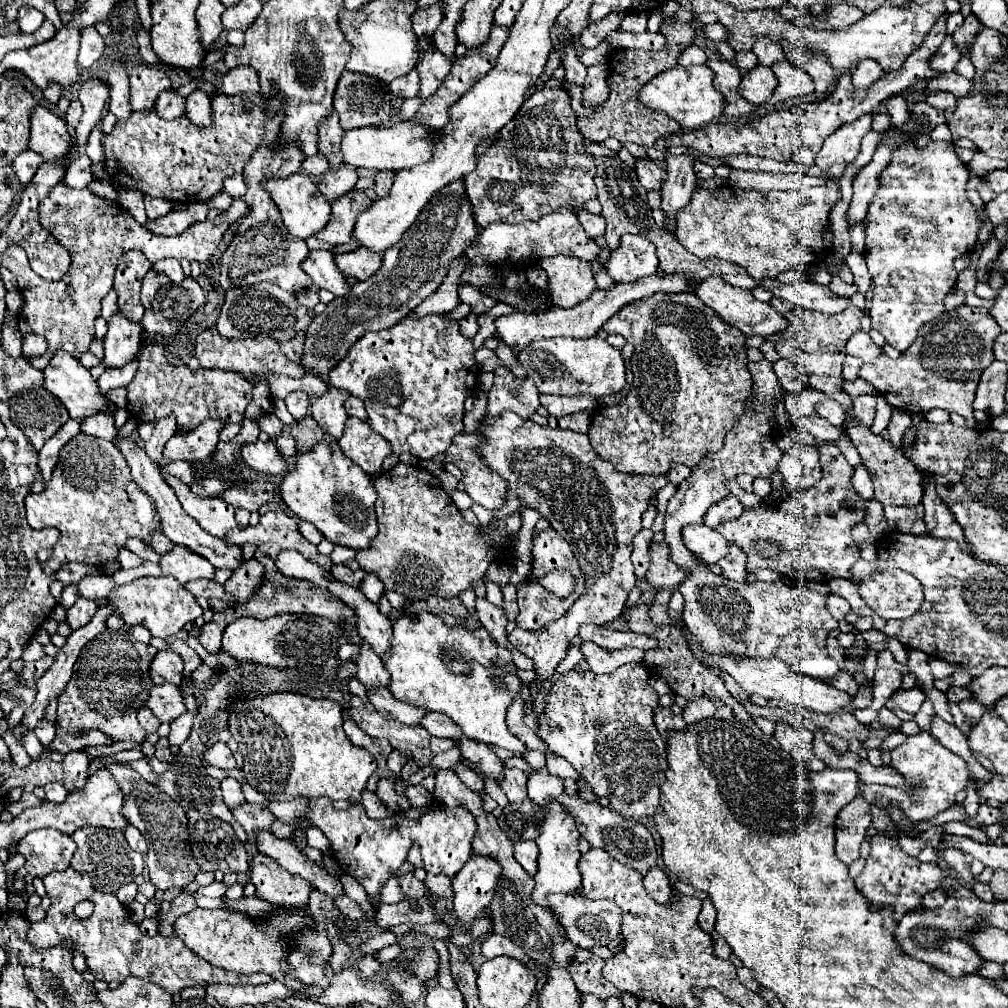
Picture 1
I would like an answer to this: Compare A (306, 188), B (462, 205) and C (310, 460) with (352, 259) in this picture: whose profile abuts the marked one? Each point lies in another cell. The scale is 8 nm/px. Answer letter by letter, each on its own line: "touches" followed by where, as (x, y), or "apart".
A: apart
B: touches (374, 273)
C: apart

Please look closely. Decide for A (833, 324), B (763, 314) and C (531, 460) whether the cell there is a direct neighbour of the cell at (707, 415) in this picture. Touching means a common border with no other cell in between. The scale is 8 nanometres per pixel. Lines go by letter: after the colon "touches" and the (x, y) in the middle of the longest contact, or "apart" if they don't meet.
A: apart
B: touches (718, 315)
C: touches (616, 467)

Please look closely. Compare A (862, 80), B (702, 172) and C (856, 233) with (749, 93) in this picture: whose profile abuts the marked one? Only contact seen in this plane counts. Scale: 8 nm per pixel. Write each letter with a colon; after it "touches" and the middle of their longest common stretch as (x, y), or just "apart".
A: apart
B: apart
C: apart

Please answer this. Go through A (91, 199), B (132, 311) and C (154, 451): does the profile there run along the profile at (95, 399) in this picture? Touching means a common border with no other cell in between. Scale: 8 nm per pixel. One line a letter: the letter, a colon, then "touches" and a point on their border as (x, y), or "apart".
A: touches (55, 353)
B: apart
C: apart

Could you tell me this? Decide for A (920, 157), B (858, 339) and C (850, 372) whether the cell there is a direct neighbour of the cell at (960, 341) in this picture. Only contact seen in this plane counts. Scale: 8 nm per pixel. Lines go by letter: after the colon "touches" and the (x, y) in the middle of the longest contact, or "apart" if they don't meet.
A: touches (922, 326)
B: touches (875, 360)
C: touches (859, 369)

